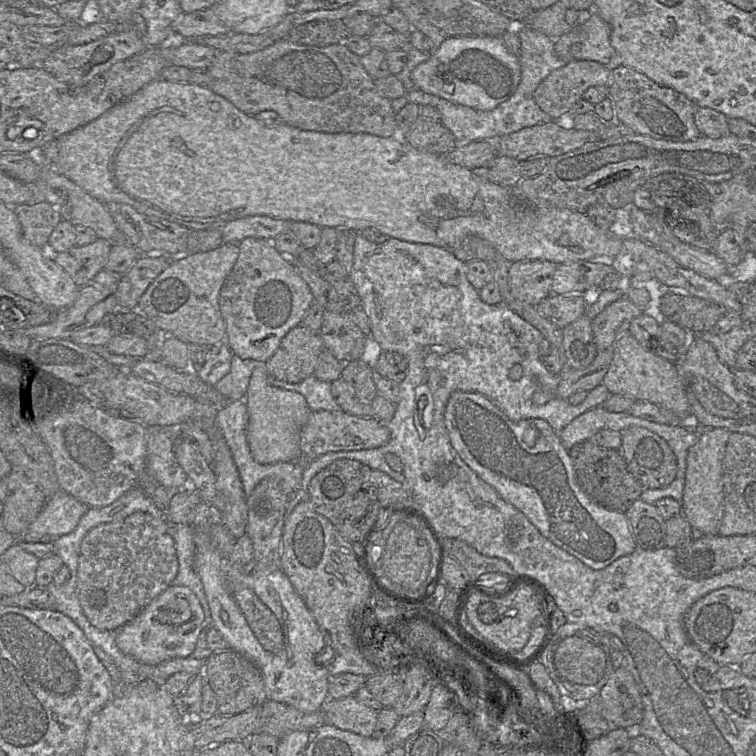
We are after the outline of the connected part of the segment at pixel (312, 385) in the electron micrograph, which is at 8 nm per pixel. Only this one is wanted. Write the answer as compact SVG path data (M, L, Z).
M268 375L271 386L294 391L303 395L311 411L342 411L331 394L331 383L311 375L299 383L288 383Z

